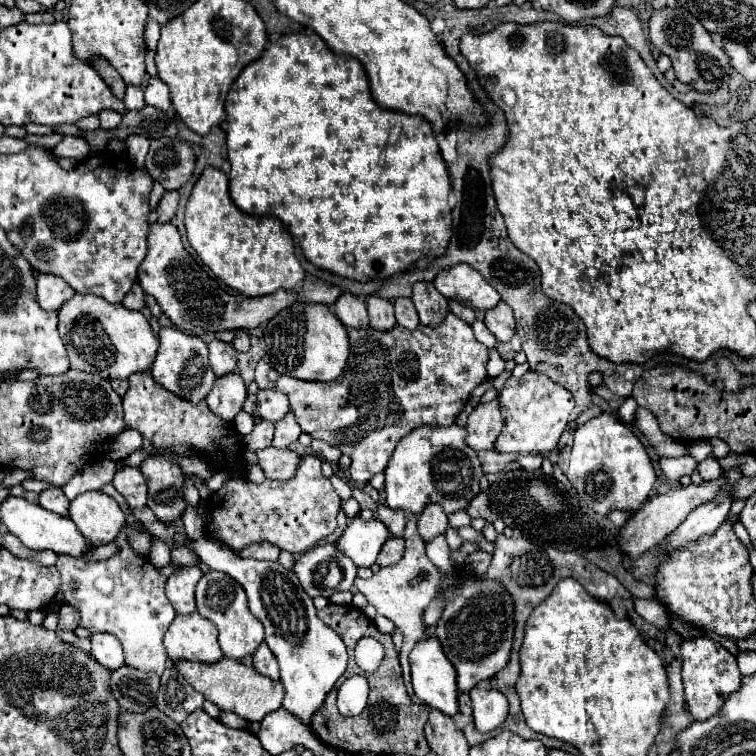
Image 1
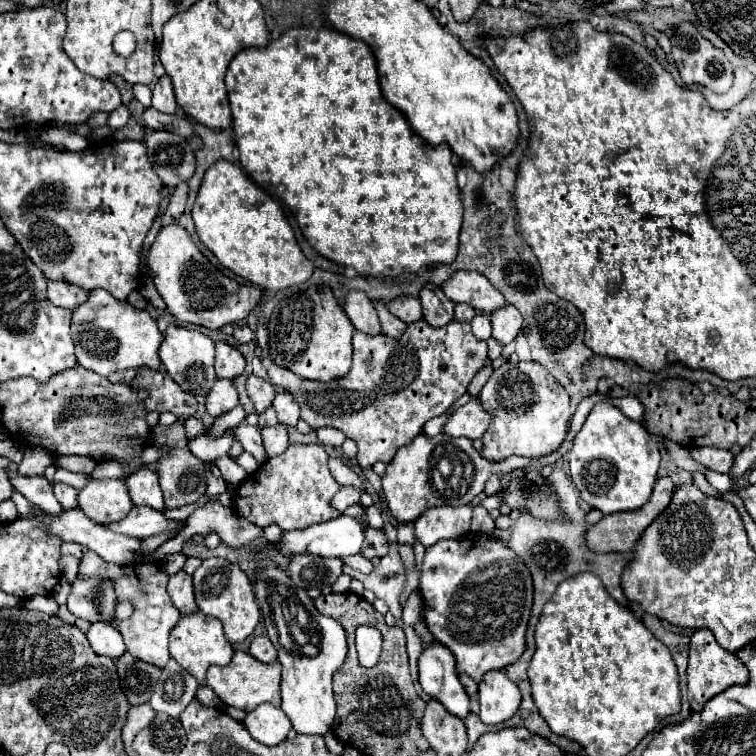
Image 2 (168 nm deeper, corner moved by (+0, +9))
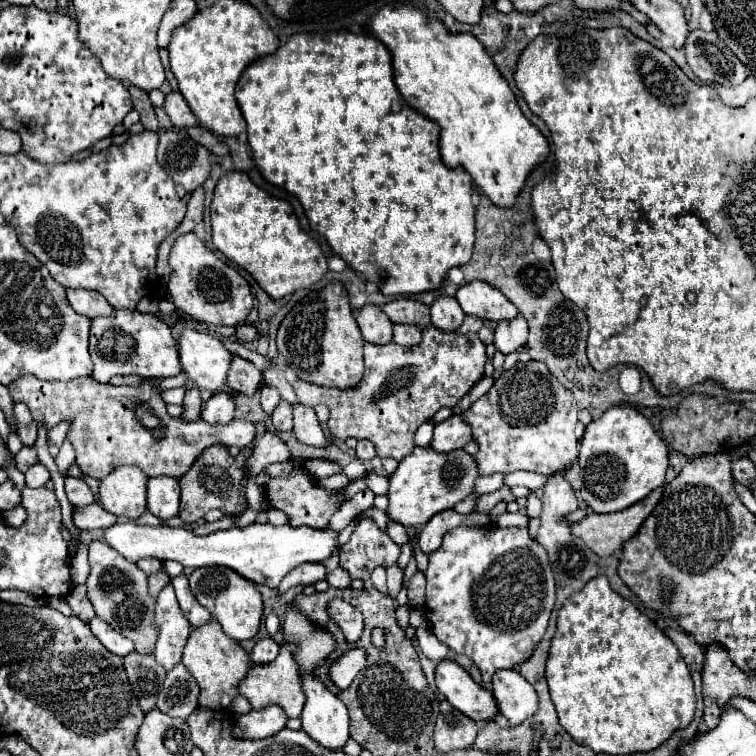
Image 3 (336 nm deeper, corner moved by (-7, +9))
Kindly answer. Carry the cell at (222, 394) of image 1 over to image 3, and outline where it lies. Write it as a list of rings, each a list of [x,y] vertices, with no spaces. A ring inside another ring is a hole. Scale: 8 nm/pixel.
[[[217,391],[205,403],[205,407],[201,411],[201,419],[207,421],[207,423],[225,425],[225,423],[229,423],[233,419],[233,413],[235,413],[233,397],[227,395],[227,393],[223,393],[223,391]]]

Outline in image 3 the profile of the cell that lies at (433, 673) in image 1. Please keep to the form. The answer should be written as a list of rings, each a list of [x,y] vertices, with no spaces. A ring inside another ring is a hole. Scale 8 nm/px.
[[[445,659],[437,665],[435,681],[437,689],[447,697],[447,701],[469,719],[491,721],[499,713],[491,691],[475,683],[471,675],[453,659]]]

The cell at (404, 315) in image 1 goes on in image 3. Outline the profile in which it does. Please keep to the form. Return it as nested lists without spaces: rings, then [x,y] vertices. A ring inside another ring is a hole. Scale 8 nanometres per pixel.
[[[395,299],[387,305],[383,305],[383,311],[391,319],[391,323],[409,323],[409,325],[417,325],[421,329],[431,323],[429,307],[419,301]]]

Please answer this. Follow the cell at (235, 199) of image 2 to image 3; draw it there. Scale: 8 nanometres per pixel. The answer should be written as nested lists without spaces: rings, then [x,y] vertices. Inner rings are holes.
[[[229,171],[219,179],[211,203],[211,227],[213,245],[251,273],[271,299],[283,299],[305,289],[321,281],[329,271],[325,253],[319,243],[301,229],[293,207],[283,199],[267,195],[243,171]]]

